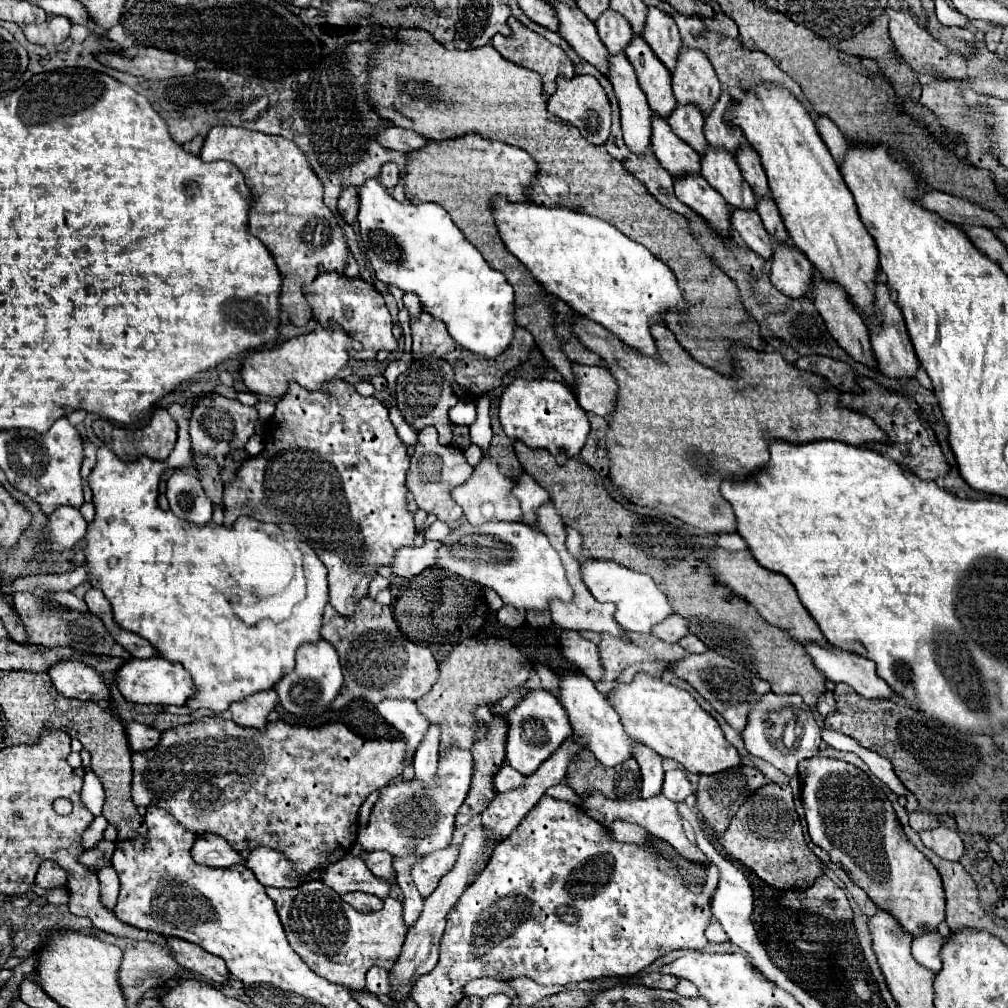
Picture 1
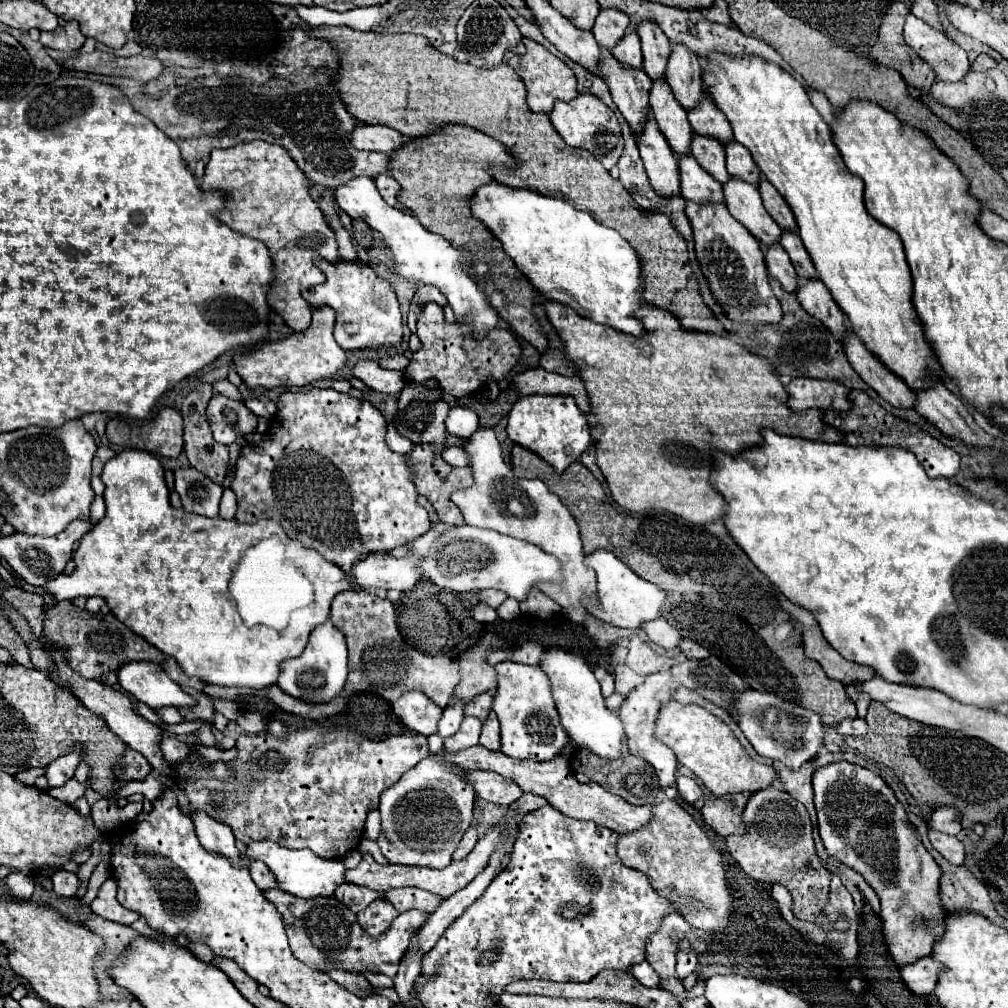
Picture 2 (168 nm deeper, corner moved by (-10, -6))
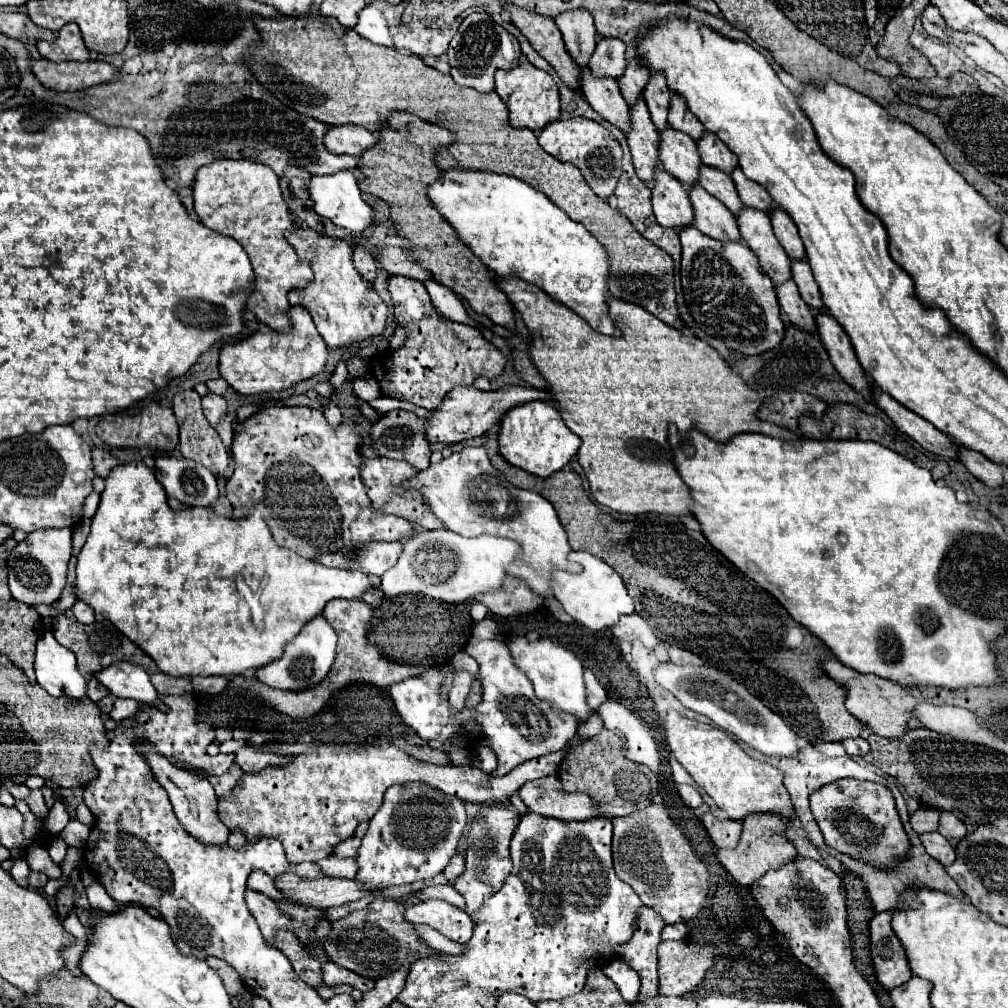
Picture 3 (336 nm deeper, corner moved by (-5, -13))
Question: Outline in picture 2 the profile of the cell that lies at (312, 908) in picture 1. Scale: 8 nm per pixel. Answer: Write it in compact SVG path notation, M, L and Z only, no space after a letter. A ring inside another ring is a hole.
M268 889L264 891L264 895L268 901L276 905L276 909L284 917L292 953L314 971L328 971L328 969L344 969L350 973L374 971L394 977L408 949L410 933L424 923L422 911L412 909L400 913L392 921L390 929L386 929L382 935L368 937L364 933L364 927L358 925L356 913L350 911L344 903L338 903L338 899L334 897L298 899L294 895L286 895L286 891L282 889Z

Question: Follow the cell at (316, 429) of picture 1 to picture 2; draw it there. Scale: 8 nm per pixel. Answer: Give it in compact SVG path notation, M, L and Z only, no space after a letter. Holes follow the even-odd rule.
M312 387L308 391L298 391L298 393L282 393L278 397L278 413L274 415L268 433L252 449L246 445L244 447L244 453L238 459L236 477L234 477L232 485L230 485L230 489L236 493L236 499L238 499L236 521L238 523L254 523L262 515L268 517L268 519L274 519L274 521L278 521L284 527L284 531L286 531L286 535L290 539L298 539L304 547L310 547L310 549L320 551L320 555L324 559L336 563L346 575L350 575L352 569L354 569L354 565L360 559L364 559L366 555L372 555L372 553L388 553L388 551L392 551L392 549L396 549L400 545L408 545L408 543L416 541L420 535L424 535L430 529L428 513L416 501L418 491L416 491L416 485L412 481L414 479L414 467L412 467L410 459L406 455L402 455L402 453L394 453L386 445L386 427L388 427L388 423L386 423L384 415L370 401L354 399L348 393L338 393L334 389L318 389L318 387Z

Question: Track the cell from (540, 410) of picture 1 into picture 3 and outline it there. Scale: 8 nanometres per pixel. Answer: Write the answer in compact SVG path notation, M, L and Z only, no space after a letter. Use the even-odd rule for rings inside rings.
M533 400L525 406L517 406L517 410L509 410L509 414L501 418L497 442L499 454L509 464L525 468L529 474L539 478L549 478L553 472L565 468L581 446L581 438L565 426L559 410L541 400Z

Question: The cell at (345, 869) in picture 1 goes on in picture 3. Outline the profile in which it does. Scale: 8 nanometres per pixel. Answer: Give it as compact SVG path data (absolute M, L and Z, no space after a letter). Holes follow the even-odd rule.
M425 900L407 908L405 920L411 924L427 924L455 942L469 942L473 934L473 922L465 910L443 900Z

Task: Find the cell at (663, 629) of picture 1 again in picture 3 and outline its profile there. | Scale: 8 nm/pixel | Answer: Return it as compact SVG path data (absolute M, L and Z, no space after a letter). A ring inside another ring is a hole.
M639 614L621 616L619 622L617 622L617 626L611 628L611 632L613 632L615 638L627 640L627 642L641 640L647 648L655 648L655 644L659 642L657 636L653 634L653 628Z

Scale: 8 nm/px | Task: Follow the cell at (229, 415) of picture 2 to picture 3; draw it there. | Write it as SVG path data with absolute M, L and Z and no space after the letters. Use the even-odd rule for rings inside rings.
M217 394L203 396L201 406L203 406L203 414L211 422L211 426L215 426L227 414L227 402L223 396L217 396Z

